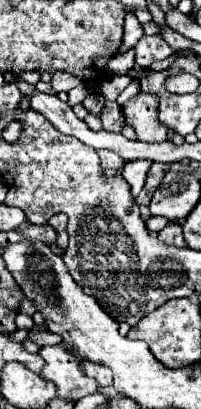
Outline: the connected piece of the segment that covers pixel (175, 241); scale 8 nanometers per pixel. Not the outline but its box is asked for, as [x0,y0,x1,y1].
[159,222,185,248]

